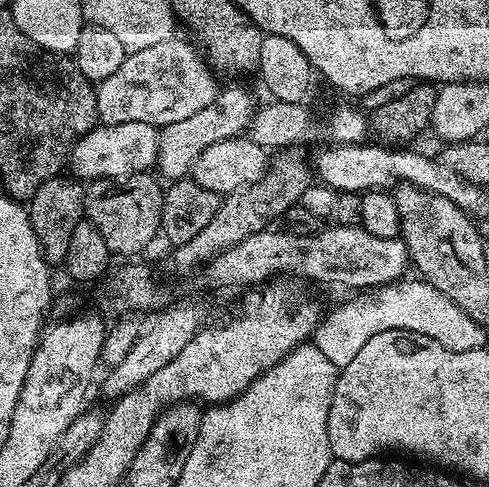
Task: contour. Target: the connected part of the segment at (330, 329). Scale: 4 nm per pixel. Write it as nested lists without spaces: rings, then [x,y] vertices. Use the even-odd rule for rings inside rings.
[[[398,280],[388,286],[374,289],[364,296],[350,297],[353,298],[350,302],[335,307],[330,314],[328,311],[313,329],[312,344],[333,356],[336,356],[335,354],[352,356],[355,352],[359,352],[359,348],[363,348],[363,344],[367,344],[367,340],[371,340],[371,336],[379,336],[379,332],[406,330],[412,334],[427,336],[448,350],[458,349],[457,306],[451,304],[447,296],[439,293],[429,282],[405,281]]]

